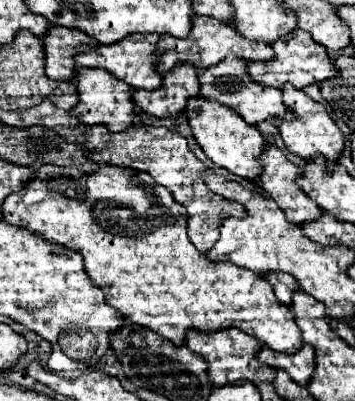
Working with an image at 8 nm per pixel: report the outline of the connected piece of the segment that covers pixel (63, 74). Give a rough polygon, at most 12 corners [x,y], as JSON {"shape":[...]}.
{"shape":[[49,27],[41,37],[45,73],[69,81],[73,55],[97,45],[79,29]]}

